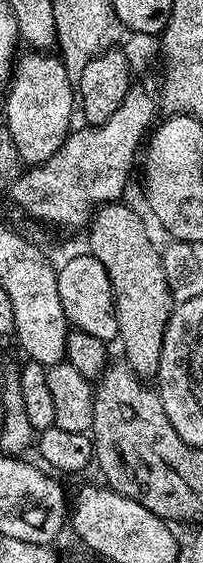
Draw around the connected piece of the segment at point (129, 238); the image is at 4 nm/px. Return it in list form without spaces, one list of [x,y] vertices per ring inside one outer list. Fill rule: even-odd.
[[[120,200],[117,202],[108,202],[96,209],[92,213],[89,219],[89,227],[91,231],[87,234],[87,246],[86,249],[90,252],[94,258],[101,260],[101,264],[105,264],[105,272],[109,272],[109,284],[113,288],[113,296],[115,297],[115,311],[117,312],[117,324],[119,325],[119,336],[117,339],[118,345],[123,345],[122,357],[128,362],[133,368],[133,372],[137,372],[137,376],[144,380],[151,380],[156,377],[158,372],[158,361],[161,358],[161,346],[162,341],[165,337],[165,328],[169,322],[169,316],[173,309],[173,299],[171,297],[171,289],[169,284],[166,282],[165,268],[163,267],[163,255],[160,247],[155,247],[155,242],[151,239],[151,234],[147,231],[147,226],[143,223],[143,218],[134,210],[131,206],[126,206],[126,201]]]

